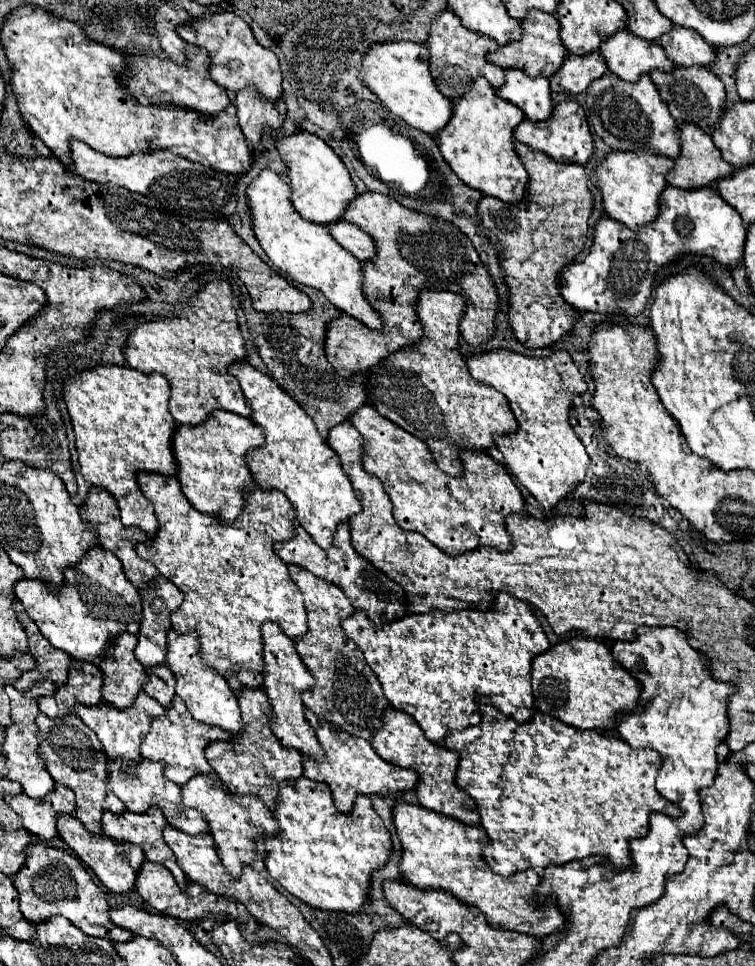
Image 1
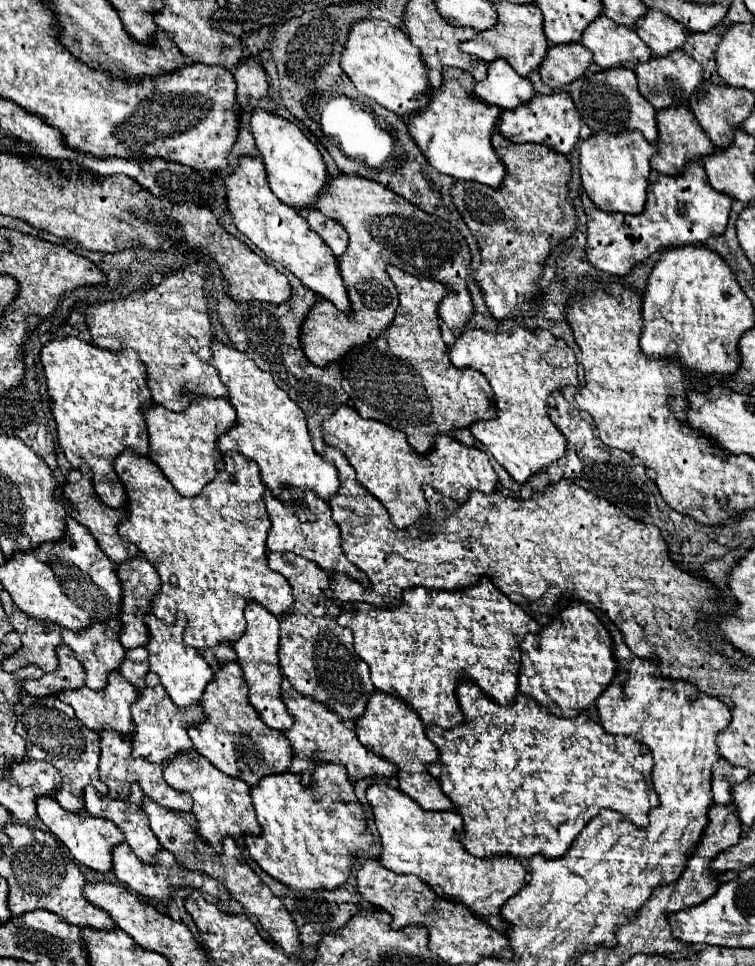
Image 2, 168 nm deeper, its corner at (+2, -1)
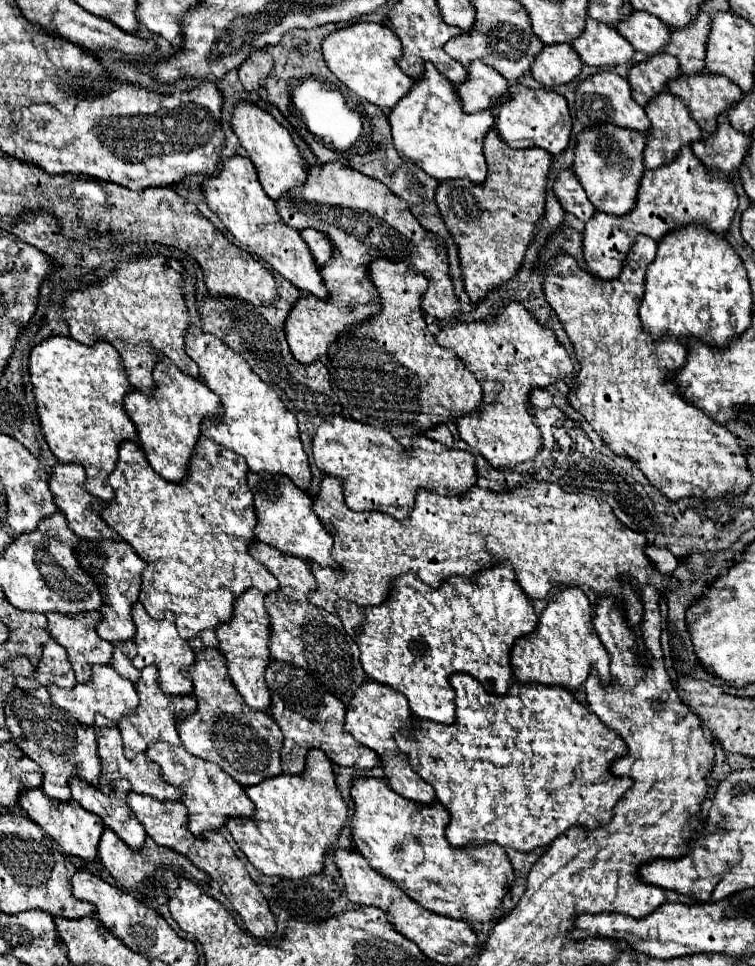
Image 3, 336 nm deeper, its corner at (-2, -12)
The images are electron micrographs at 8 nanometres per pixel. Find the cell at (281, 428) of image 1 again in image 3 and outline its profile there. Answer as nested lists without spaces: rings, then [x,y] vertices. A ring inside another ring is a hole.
[[[188,333],[186,353],[198,363],[202,381],[220,397],[224,405],[224,417],[220,421],[206,419],[202,423],[202,435],[216,441],[224,449],[242,455],[252,473],[282,473],[290,477],[298,489],[308,491],[312,471],[300,441],[296,415],[288,411],[280,397],[250,369],[250,365],[218,337],[208,333]]]

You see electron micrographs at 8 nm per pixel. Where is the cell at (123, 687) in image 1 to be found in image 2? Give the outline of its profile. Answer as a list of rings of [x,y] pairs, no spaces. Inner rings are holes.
[[[108,618],[104,622],[96,622],[96,624],[90,624],[86,630],[82,632],[72,632],[68,628],[62,628],[62,640],[66,646],[70,646],[78,658],[78,662],[82,664],[82,668],[86,670],[86,682],[88,682],[88,688],[92,690],[100,690],[106,686],[108,682],[108,672],[116,670],[122,662],[122,656],[124,656],[124,648],[120,646],[120,640],[118,640],[118,630],[120,630],[120,622],[116,618]]]

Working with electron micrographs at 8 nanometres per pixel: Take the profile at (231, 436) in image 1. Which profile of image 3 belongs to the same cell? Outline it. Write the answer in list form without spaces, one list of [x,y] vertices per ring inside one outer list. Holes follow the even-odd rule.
[[[160,357],[154,367],[154,379],[156,391],[152,395],[130,391],[124,399],[124,405],[126,413],[132,417],[138,429],[140,447],[146,453],[150,467],[166,481],[180,483],[188,475],[188,465],[202,435],[202,421],[206,417],[220,419],[220,399],[204,383],[186,377],[174,363],[164,357]]]

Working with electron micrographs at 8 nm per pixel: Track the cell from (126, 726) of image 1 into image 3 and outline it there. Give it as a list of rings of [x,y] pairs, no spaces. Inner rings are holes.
[[[98,665],[98,667],[94,667],[94,669],[92,669],[92,677],[94,677],[92,683],[88,683],[88,685],[80,685],[80,683],[78,683],[74,689],[58,689],[58,687],[54,687],[54,685],[48,687],[52,701],[54,701],[58,707],[66,709],[66,711],[68,711],[74,719],[78,719],[82,725],[88,725],[88,727],[94,725],[94,717],[96,717],[98,713],[104,715],[106,719],[118,723],[120,719],[130,717],[130,713],[136,711],[138,695],[136,695],[134,685],[132,685],[128,679],[120,677],[110,665]]]

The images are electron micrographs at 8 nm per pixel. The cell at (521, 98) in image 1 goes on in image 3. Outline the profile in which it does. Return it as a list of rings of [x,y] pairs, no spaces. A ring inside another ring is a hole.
[[[472,61],[468,67],[468,81],[458,85],[458,95],[466,113],[494,109],[510,97],[510,83],[482,61]]]

